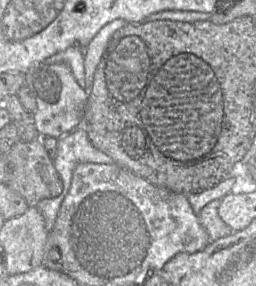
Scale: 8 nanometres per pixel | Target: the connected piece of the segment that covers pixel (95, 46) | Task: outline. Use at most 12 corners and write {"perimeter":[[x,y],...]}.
{"perimeter":[[128,22],[104,25],[84,48],[87,96],[109,40]]}

